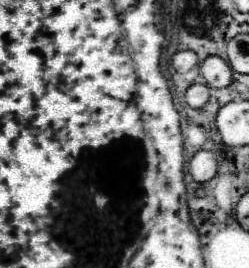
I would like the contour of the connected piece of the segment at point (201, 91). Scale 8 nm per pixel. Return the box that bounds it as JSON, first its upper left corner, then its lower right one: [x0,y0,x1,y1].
[186,84,208,108]

